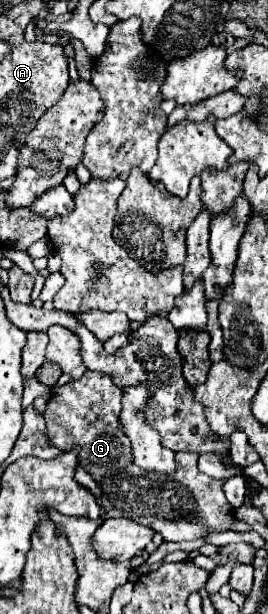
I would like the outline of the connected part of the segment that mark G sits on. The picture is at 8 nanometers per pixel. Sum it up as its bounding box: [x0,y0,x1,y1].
[44,371,132,481]

